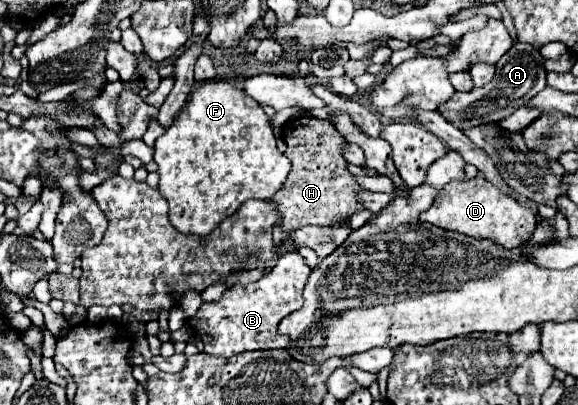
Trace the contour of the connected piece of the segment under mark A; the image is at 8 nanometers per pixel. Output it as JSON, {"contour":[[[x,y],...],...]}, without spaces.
{"contour":[[[514,44],[496,64],[496,74],[490,80],[490,84],[482,88],[472,88],[468,92],[456,92],[442,108],[442,116],[446,120],[452,120],[452,124],[458,124],[462,130],[474,124],[486,124],[486,122],[498,122],[510,116],[510,112],[516,112],[530,96],[536,96],[546,86],[546,68],[544,58],[540,52],[530,44]]]}

